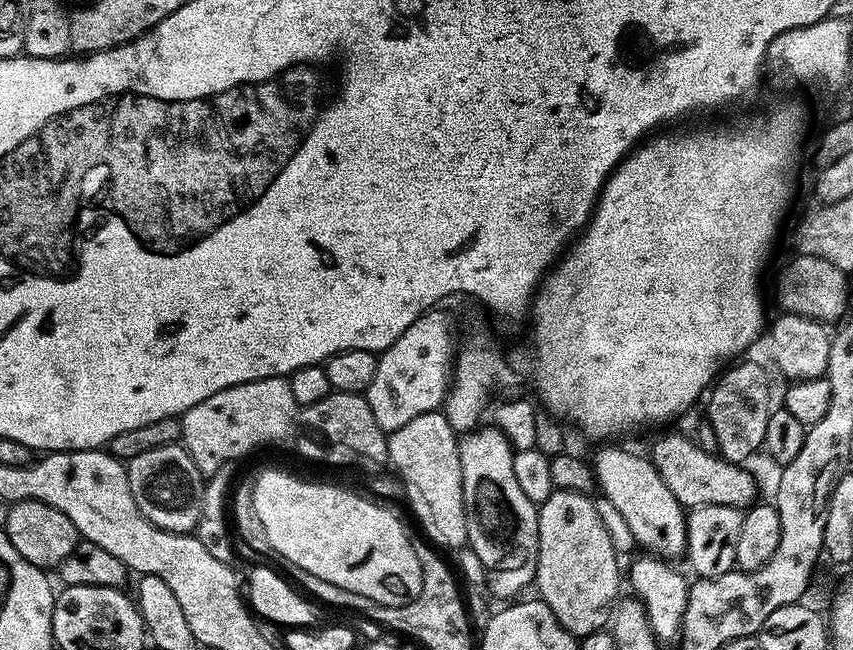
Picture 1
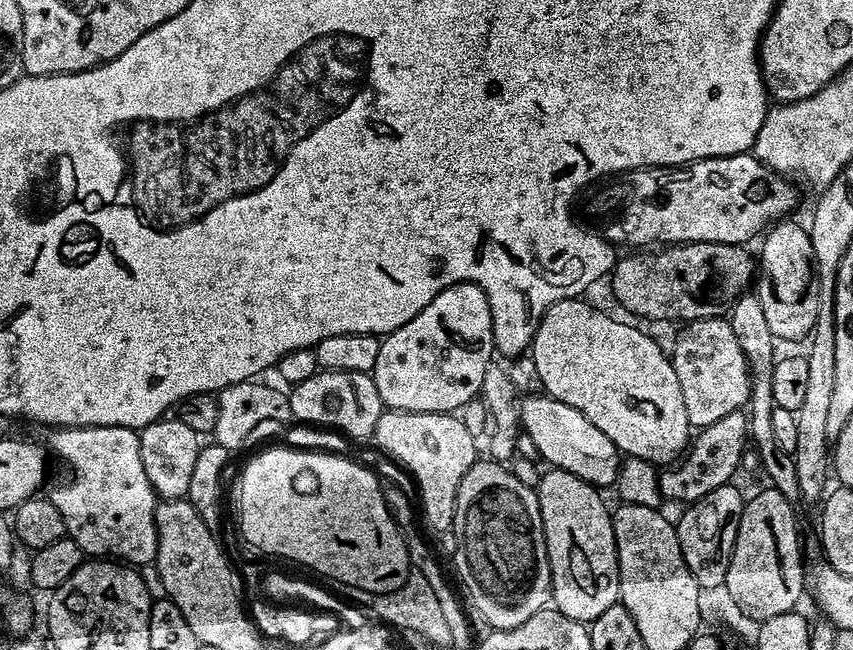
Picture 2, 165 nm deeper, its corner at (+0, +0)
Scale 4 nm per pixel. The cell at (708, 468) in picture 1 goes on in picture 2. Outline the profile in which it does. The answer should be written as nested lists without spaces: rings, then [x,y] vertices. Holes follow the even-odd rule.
[[[577,298],[554,302],[534,334],[530,355],[543,391],[558,402],[581,411],[625,457],[644,459],[655,466],[675,465],[689,447],[690,425],[686,418],[686,402],[682,402],[682,386],[678,386],[678,374],[674,374],[669,353],[665,349],[663,352],[659,342],[642,329],[623,324],[591,308],[586,301]]]

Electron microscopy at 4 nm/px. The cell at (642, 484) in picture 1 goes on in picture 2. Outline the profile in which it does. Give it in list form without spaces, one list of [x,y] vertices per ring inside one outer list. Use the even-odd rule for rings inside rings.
[[[536,392],[525,395],[518,409],[523,433],[532,438],[539,457],[546,460],[548,465],[572,473],[600,490],[604,490],[607,484],[617,483],[618,469],[622,461],[618,449],[581,411],[558,402],[550,395]]]

